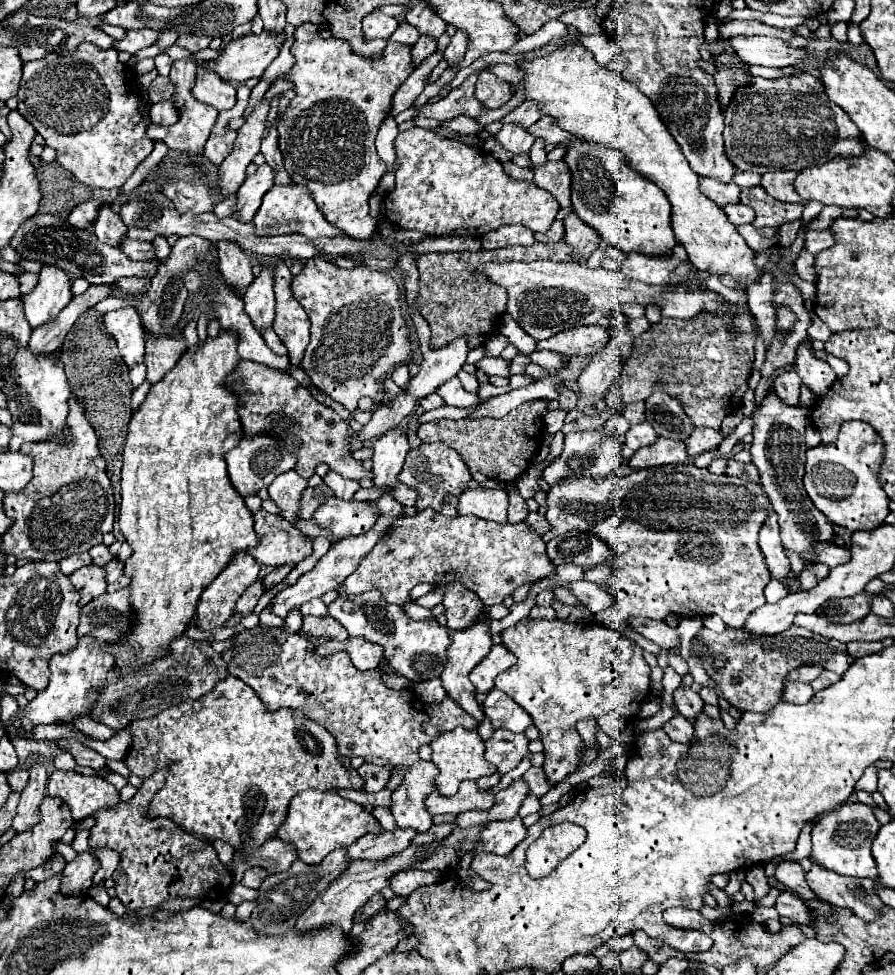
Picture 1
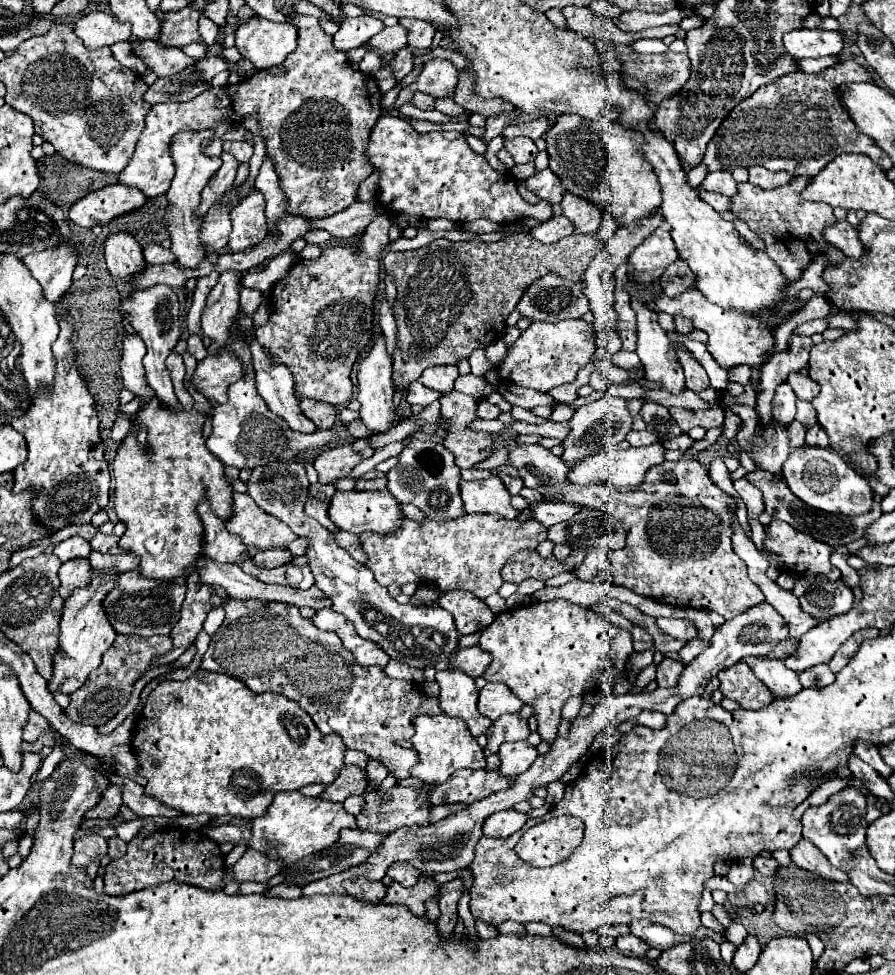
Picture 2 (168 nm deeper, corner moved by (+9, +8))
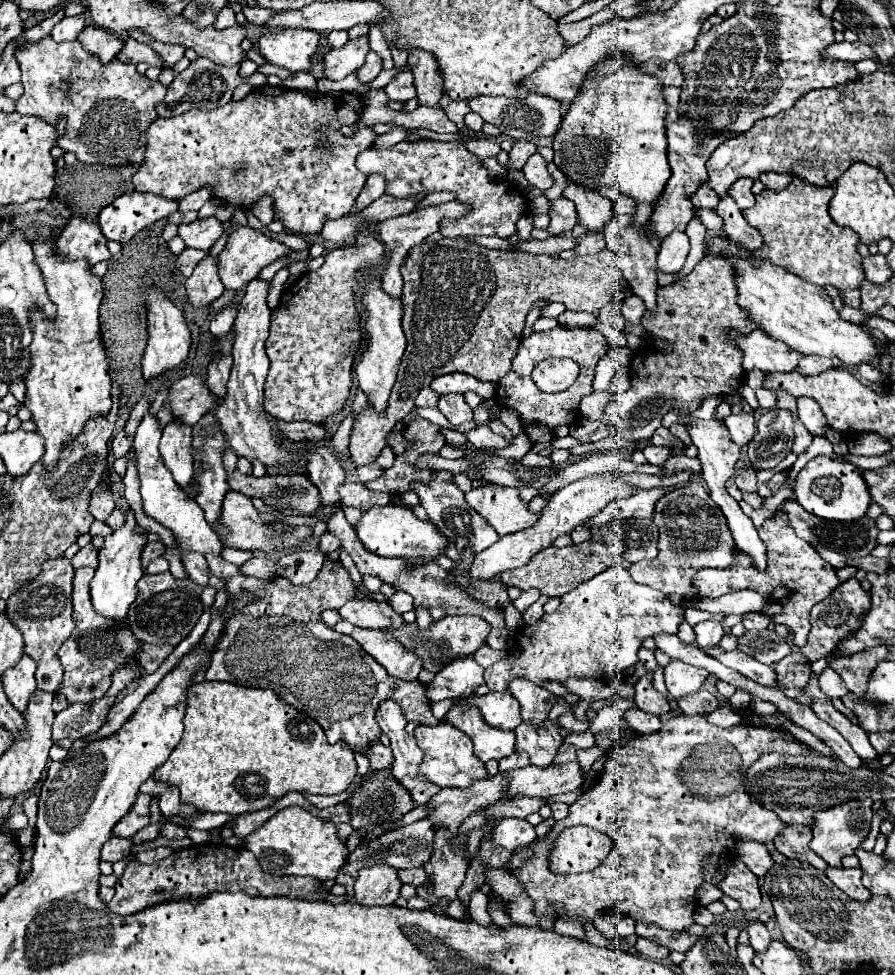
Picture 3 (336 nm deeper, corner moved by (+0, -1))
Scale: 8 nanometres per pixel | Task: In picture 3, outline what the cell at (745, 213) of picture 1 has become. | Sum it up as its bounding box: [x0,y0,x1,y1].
[690,182,718,208]

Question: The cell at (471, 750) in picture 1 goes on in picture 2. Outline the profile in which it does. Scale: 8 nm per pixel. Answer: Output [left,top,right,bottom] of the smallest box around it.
[411,715,487,785]

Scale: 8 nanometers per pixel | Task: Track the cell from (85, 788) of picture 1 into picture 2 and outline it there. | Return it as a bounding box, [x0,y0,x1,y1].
[85,785,121,819]

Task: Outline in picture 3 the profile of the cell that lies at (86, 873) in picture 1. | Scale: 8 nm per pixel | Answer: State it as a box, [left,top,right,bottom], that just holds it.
[102,836,136,862]

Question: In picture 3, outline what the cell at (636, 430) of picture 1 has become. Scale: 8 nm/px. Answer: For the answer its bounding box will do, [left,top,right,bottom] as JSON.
[644,446,670,466]

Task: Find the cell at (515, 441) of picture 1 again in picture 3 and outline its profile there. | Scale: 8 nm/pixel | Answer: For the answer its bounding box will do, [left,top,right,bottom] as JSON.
[438,394,472,426]

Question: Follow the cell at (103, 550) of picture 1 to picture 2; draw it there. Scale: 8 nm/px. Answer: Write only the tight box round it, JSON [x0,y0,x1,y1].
[89,531,123,555]

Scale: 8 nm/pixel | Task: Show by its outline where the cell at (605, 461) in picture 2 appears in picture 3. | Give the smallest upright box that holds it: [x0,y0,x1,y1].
[470,472,636,580]

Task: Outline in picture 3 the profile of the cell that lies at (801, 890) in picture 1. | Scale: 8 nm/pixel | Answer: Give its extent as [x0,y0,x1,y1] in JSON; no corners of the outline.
[736,840,774,878]

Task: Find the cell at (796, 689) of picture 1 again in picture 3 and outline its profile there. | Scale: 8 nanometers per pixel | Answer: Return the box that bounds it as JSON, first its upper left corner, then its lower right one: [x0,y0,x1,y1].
[704,646,776,686]

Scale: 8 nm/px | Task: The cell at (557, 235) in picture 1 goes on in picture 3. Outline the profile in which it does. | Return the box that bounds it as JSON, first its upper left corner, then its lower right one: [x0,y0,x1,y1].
[576,234,608,254]

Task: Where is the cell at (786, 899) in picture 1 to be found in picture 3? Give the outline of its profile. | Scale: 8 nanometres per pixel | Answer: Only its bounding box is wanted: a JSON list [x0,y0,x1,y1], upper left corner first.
[716,858,762,910]

